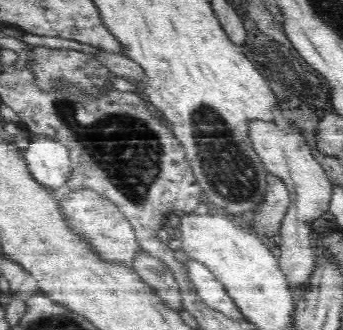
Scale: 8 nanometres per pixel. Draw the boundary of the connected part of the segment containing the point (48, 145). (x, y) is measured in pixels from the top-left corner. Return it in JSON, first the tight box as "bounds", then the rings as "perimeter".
{"bounds":[24,135,69,193],"perimeter":[[[44,135],[30,136],[24,158],[30,177],[50,193],[55,193],[68,182],[69,150],[58,141]]]}

